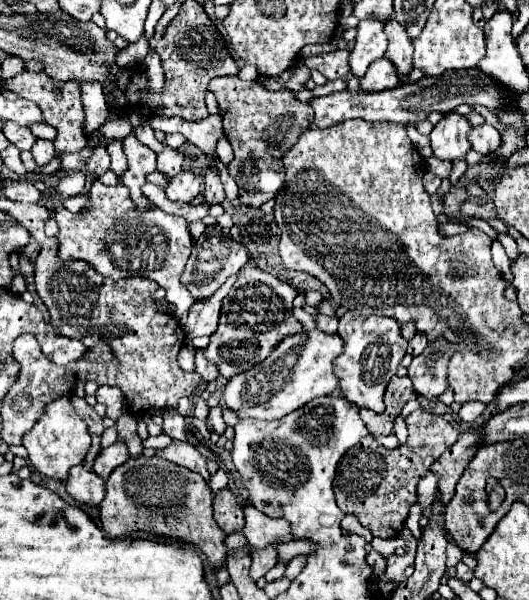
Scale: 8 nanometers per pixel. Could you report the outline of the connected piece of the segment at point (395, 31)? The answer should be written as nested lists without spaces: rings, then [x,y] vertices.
[[[393,17],[385,21],[385,33],[389,39],[389,47],[385,55],[395,63],[401,83],[407,83],[405,75],[411,71],[411,61],[413,61],[413,45],[409,41],[409,35],[403,29],[403,25],[399,25]]]

